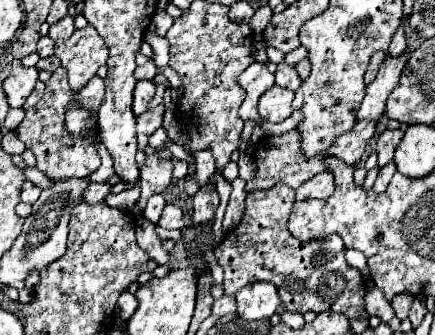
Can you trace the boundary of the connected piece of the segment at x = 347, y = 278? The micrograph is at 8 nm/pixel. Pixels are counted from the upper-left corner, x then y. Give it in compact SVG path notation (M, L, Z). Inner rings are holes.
M277 184L269 190L247 194L247 208L237 228L229 230L215 256L225 270L223 290L235 294L253 282L271 282L277 286L281 302L291 312L341 312L347 318L365 314L365 282L357 268L345 260L345 244L341 236L325 236L323 240L295 240L287 232L287 220L295 202L295 190Z

